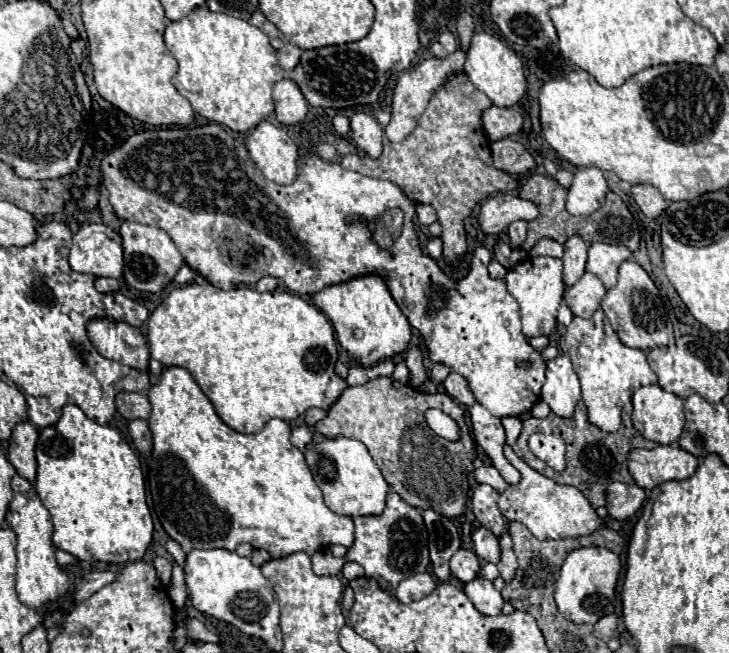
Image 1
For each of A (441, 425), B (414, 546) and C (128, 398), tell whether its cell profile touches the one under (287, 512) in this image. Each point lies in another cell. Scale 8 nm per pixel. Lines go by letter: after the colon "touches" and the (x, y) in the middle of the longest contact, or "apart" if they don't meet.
A: apart
B: touches (353, 534)
C: touches (150, 405)

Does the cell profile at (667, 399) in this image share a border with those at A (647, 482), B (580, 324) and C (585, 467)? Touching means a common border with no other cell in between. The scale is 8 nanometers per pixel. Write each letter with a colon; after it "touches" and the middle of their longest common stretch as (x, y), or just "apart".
A: touches (668, 443)
B: touches (640, 387)
C: touches (633, 424)

